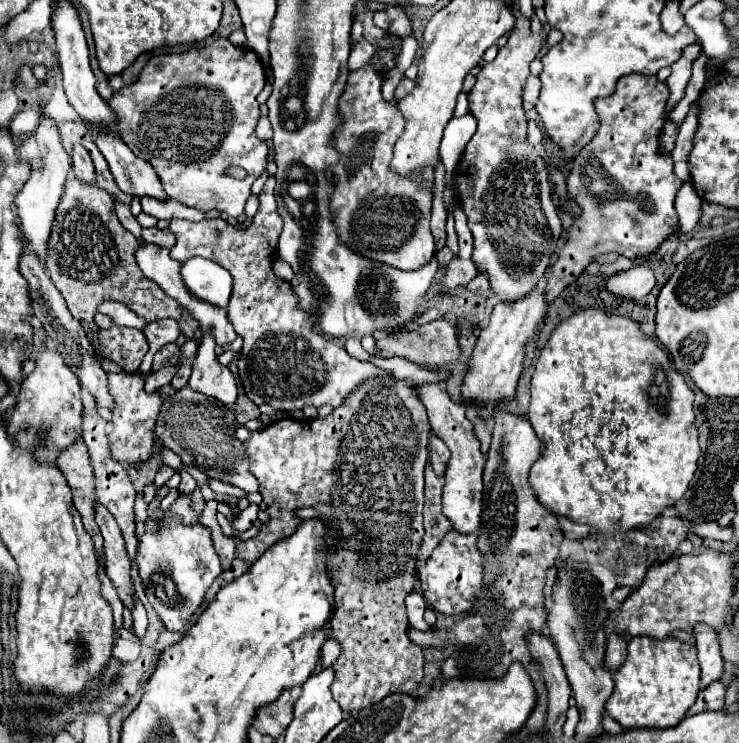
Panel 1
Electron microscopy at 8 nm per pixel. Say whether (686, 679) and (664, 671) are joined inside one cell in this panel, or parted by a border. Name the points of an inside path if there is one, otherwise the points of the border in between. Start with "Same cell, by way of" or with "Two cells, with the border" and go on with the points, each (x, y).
Same cell, by way of (671, 682)

